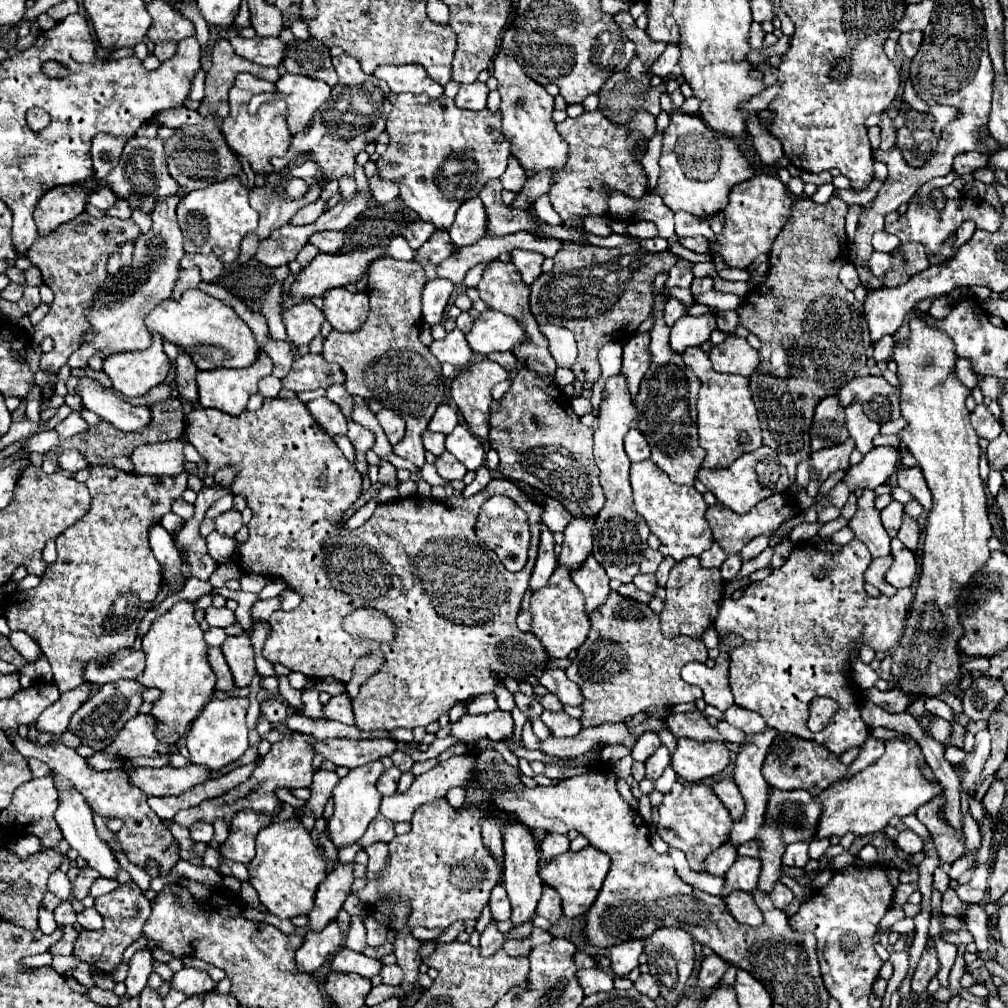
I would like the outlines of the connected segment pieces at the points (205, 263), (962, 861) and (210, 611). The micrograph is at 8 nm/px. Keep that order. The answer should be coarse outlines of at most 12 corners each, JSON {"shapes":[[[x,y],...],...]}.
{"shapes":[[[215,247],[207,255],[190,255],[202,279],[212,283],[222,273]],[[979,849],[970,851],[952,864],[950,879],[967,871],[975,861]],[[228,607],[206,609],[210,627],[226,627],[234,623],[234,613]]]}

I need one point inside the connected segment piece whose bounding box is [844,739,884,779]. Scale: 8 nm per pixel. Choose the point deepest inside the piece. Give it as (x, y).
(871, 750)

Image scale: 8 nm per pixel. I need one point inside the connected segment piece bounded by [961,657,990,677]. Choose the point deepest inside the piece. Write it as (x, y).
(977, 663)

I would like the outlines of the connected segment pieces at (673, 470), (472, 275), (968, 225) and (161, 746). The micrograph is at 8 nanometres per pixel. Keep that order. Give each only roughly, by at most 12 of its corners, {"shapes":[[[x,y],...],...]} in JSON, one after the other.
{"shapes":[[[658,275],[652,365],[634,399],[650,459],[694,485],[700,383],[668,345]],[[486,265],[472,267],[464,277],[464,287],[476,287]],[[964,221],[954,235],[954,251],[970,241],[976,231],[974,221]],[[138,715],[106,751],[116,757],[160,757],[172,743],[158,739],[156,721]]]}

